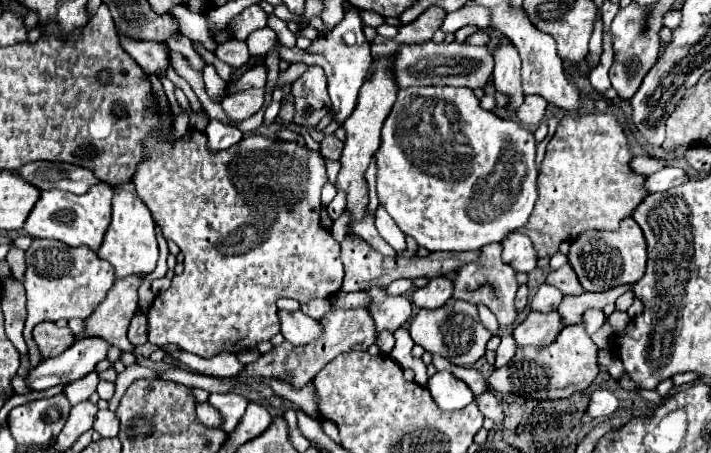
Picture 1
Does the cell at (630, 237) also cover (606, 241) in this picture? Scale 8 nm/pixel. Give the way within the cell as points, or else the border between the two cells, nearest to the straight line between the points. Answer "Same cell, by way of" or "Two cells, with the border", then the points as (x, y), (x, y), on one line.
Same cell, by way of (618, 240)

